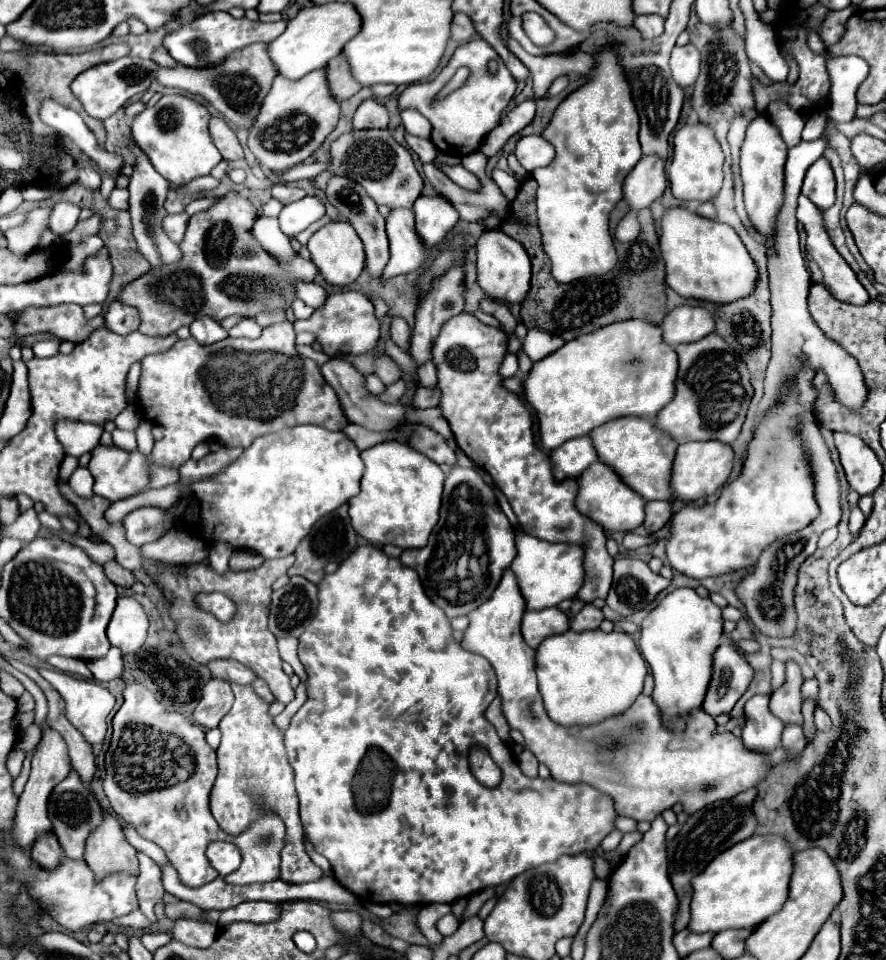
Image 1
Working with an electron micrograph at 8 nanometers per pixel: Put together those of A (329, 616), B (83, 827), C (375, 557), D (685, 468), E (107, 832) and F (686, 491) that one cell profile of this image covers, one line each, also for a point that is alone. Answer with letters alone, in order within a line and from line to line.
A C
B
D F
E

